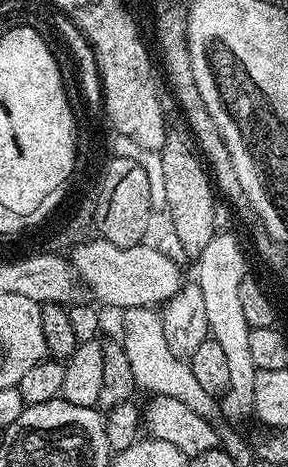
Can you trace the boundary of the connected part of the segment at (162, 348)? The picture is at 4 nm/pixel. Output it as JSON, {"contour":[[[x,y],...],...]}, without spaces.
{"contour":[[[132,307],[125,312],[126,320],[122,323],[120,342],[127,351],[129,364],[132,365],[132,374],[137,386],[143,391],[150,391],[151,396],[167,395],[176,397],[176,401],[184,401],[200,417],[211,421],[217,420],[220,415],[220,403],[213,395],[196,381],[189,362],[185,358],[172,353],[164,337],[162,316],[154,307]]]}

